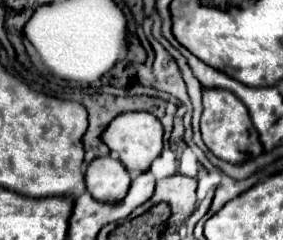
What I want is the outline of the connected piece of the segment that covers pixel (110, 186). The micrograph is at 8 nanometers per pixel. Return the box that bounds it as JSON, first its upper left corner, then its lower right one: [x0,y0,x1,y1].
[85,157,131,203]

